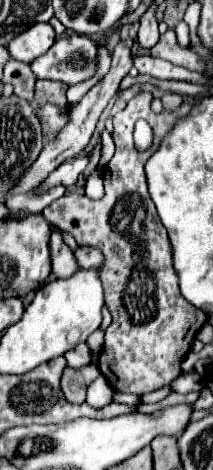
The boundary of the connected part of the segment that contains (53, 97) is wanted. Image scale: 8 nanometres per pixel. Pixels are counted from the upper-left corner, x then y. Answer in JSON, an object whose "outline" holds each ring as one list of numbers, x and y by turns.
{"outline":[[38,81,36,83,36,101,40,105,44,103,56,103,60,107,66,107,66,85,60,81]]}

